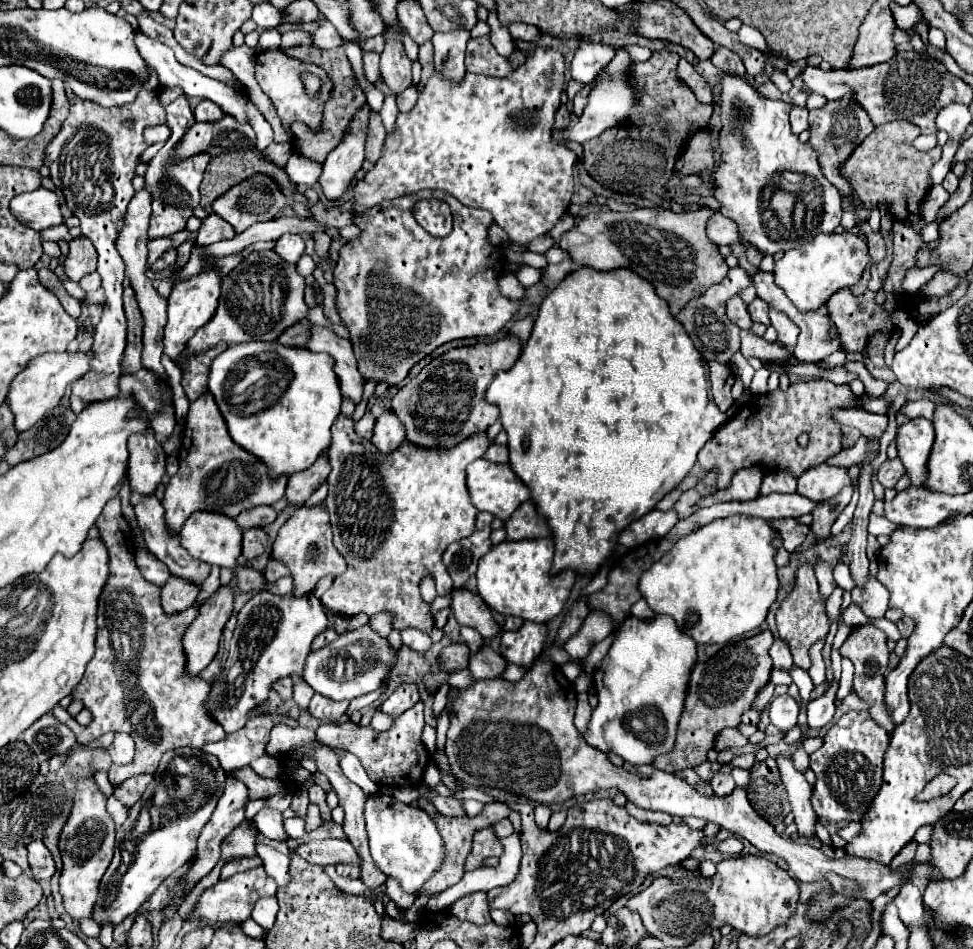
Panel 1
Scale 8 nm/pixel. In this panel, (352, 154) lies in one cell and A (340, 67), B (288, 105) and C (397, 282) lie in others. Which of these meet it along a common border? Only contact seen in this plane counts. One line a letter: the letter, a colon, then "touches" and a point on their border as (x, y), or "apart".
A: touches (346, 134)
B: apart
C: apart

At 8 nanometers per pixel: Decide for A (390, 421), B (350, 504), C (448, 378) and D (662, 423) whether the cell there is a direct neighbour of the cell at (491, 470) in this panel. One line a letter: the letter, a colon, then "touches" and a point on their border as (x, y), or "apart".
A: apart
B: touches (466, 484)
C: apart
D: touches (519, 479)

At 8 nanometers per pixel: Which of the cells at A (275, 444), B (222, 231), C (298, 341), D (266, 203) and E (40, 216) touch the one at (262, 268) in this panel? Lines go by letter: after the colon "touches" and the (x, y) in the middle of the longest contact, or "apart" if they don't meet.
A: touches (251, 341)
B: apart
C: touches (288, 326)
D: apart
E: apart

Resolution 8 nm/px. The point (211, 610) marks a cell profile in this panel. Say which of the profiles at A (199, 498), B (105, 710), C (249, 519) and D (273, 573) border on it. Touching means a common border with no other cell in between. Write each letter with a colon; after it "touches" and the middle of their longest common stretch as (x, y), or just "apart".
A: apart
B: touches (184, 648)
C: apart
D: apart

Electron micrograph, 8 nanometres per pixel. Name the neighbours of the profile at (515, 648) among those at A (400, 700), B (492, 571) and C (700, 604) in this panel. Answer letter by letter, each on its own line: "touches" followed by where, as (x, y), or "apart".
A: apart
B: touches (535, 621)
C: apart

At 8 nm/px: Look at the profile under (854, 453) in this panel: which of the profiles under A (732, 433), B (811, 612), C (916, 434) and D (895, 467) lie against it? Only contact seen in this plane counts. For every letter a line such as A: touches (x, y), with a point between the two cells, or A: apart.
A: touches (833, 455)
B: apart
C: apart
D: apart

